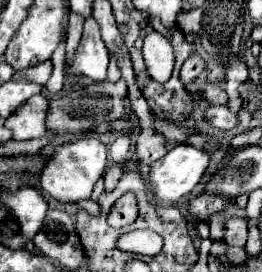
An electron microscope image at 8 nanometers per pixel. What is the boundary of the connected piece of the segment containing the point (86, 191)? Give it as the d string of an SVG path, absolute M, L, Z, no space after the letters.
M78 138L64 144L52 146L52 152L48 156L48 164L42 170L40 184L42 190L56 198L58 202L78 202L92 196L92 188L96 180L104 174L104 168L108 164L108 148L98 138Z

